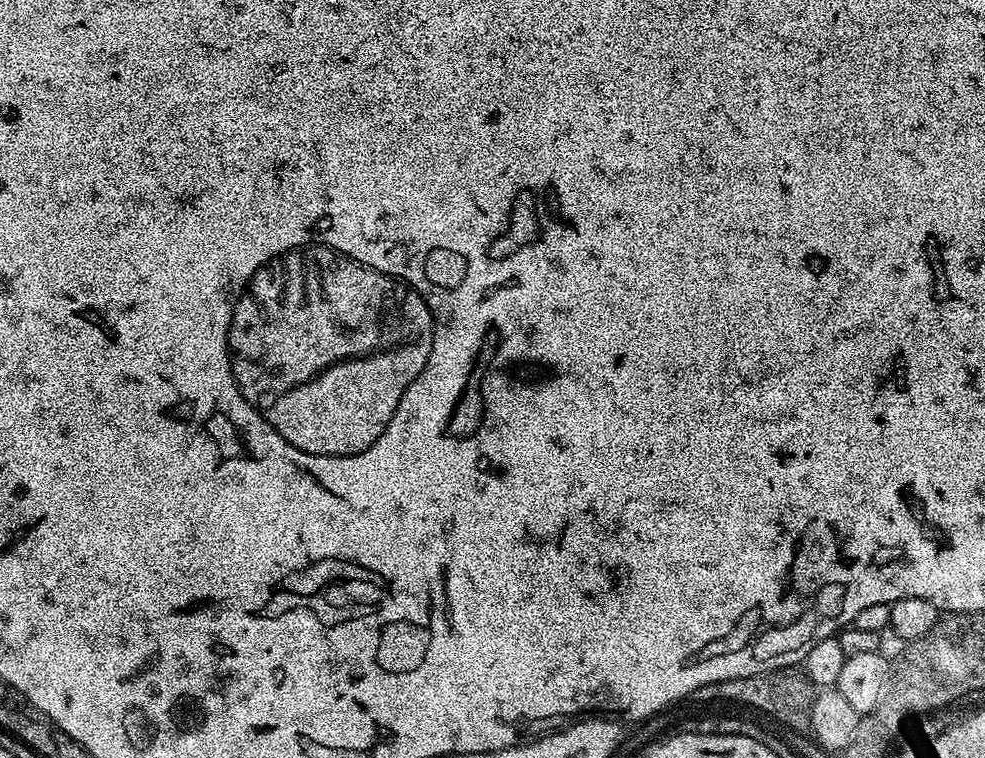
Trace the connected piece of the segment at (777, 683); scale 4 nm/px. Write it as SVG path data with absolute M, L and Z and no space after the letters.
M799 667L776 668L772 672L754 674L750 678L727 680L721 684L707 684L694 693L695 699L708 700L716 695L720 700L737 700L740 704L749 704L777 720L777 725L793 728L794 731L807 733L812 727L812 702L814 686Z

